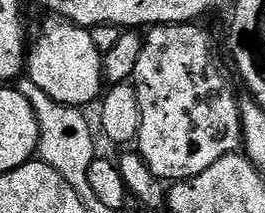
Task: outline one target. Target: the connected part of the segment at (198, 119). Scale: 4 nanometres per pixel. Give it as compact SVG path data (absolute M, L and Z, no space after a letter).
M198 23L157 24L146 29L141 54L133 70L130 83L135 85L137 106L141 106L141 126L137 151L153 170L153 174L164 182L192 180L197 174L209 170L213 162L238 153L243 138L243 123L239 117L240 97L235 96L229 81L215 65L211 53L211 40L199 29Z

